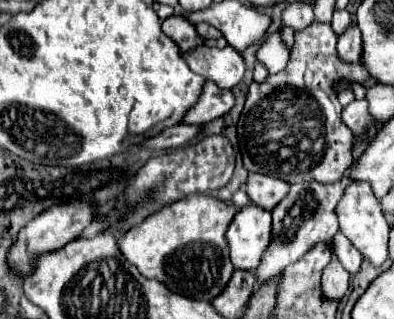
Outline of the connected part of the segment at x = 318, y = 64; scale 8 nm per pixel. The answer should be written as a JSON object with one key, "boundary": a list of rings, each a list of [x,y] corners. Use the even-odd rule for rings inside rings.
{"boundary":[[[313,20],[307,28],[295,30],[295,44],[291,50],[291,58],[285,70],[267,76],[263,84],[253,82],[247,92],[247,102],[241,112],[237,132],[239,132],[239,150],[243,156],[243,164],[249,172],[267,174],[289,184],[295,182],[337,182],[351,166],[351,146],[353,146],[353,132],[341,120],[341,104],[337,100],[335,84],[345,82],[362,83],[369,78],[364,66],[359,64],[345,64],[337,56],[337,34],[333,32],[331,24]]]}

